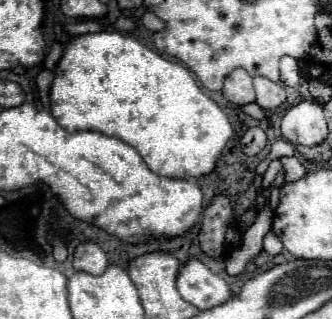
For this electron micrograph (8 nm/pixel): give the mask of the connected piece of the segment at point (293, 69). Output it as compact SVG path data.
M285 56L281 58L281 82L285 86L297 86L301 80L301 74L299 74L299 62L291 56Z

